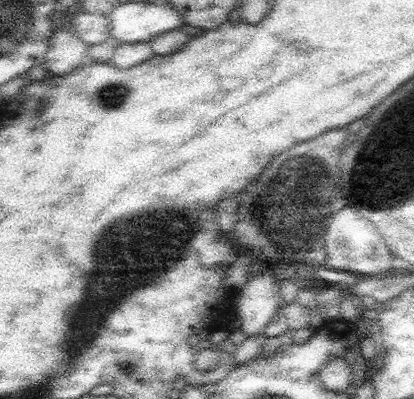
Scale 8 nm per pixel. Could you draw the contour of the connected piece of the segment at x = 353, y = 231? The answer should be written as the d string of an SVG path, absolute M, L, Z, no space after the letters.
M343 207L339 213L335 213L323 237L325 237L323 245L327 251L323 269L331 269L329 273L365 273L365 275L393 273L393 263L391 263L393 259L385 239L381 239L375 225L365 217L361 217L355 209Z

